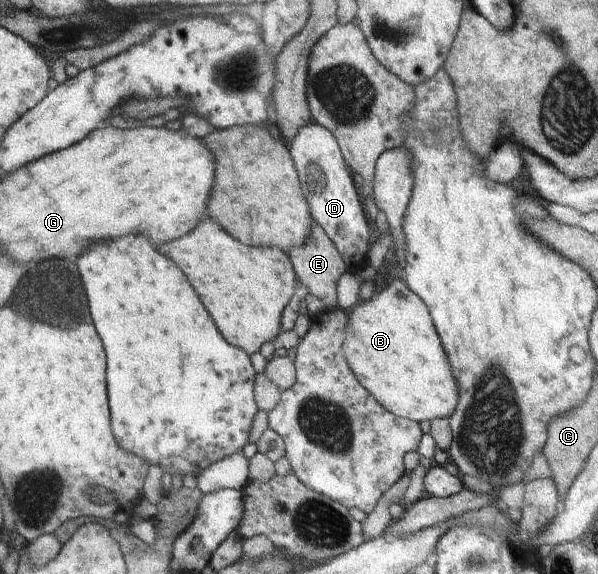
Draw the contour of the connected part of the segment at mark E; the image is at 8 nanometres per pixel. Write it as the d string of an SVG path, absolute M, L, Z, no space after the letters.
M312 222L311 232L306 243L300 247L292 248L288 254L293 261L294 269L297 271L297 276L301 283L312 294L327 303L329 309L336 309L339 305L337 285L339 279L346 273L347 265L335 243L324 231L324 228L318 222Z

